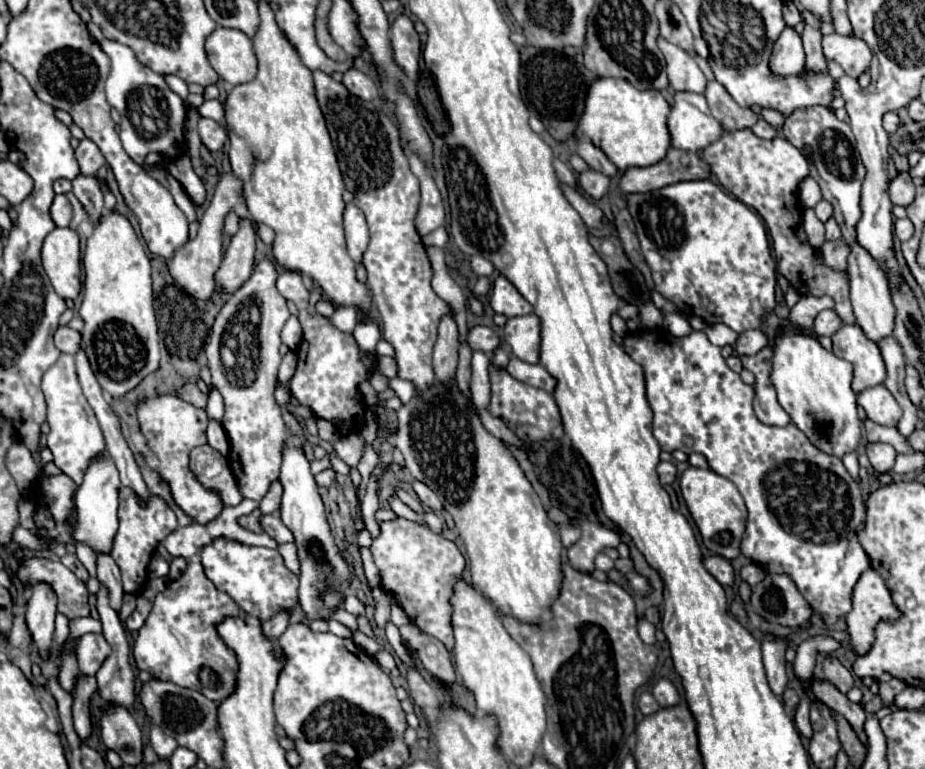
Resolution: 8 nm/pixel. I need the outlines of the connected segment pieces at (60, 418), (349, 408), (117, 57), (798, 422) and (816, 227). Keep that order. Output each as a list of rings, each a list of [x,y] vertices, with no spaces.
[[[61,354],[59,360],[45,372],[41,390],[47,400],[47,422],[51,432],[47,436],[47,446],[53,452],[53,462],[75,480],[79,486],[83,482],[83,474],[95,454],[105,450],[103,434],[99,430],[99,422],[95,422],[95,414],[91,414],[91,406],[83,398],[77,374],[75,374],[75,360],[71,354]]]
[[[283,272],[277,278],[277,290],[283,298],[291,300],[299,308],[298,320],[302,327],[303,342],[297,352],[297,370],[289,382],[291,394],[305,406],[311,406],[317,418],[341,420],[337,426],[341,434],[347,434],[357,428],[357,418],[365,412],[359,400],[359,384],[369,380],[375,370],[375,354],[363,354],[351,334],[343,334],[329,324],[329,318],[318,314],[309,315],[309,292],[301,282],[301,274]]]
[[[107,38],[101,40],[99,44],[103,52],[111,58],[111,72],[105,82],[105,92],[107,102],[121,116],[119,136],[131,160],[135,164],[143,164],[149,152],[163,152],[167,154],[167,158],[175,158],[175,154],[185,154],[183,138],[183,122],[187,114],[185,102],[167,86],[161,74],[143,66],[129,46]]]
[[[787,326],[775,332],[771,362],[771,384],[777,390],[779,404],[809,442],[821,452],[837,458],[845,452],[853,452],[859,444],[863,426],[857,416],[857,396],[851,390],[853,366],[833,352],[827,352],[815,336],[795,332]]]
[[[807,208],[805,214],[803,214],[803,226],[805,226],[805,232],[807,232],[809,244],[819,250],[823,246],[823,242],[825,242],[825,228],[823,228],[823,222],[819,222],[815,218],[811,208]]]

